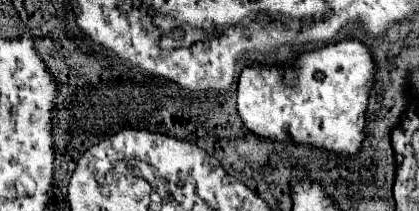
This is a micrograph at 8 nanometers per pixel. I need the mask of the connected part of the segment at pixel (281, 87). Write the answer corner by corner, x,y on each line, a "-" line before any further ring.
344,40
302,54
294,70
244,68
238,80
238,114
242,124
258,138
270,142
292,140
354,158
364,142
364,112
372,78
374,60
368,48
358,40

